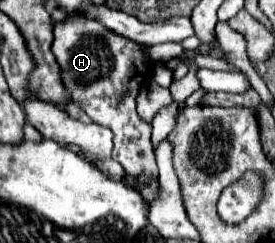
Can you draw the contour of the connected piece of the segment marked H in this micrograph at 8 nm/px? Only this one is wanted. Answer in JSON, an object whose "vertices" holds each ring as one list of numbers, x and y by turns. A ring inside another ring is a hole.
{"vertices":[[67,17,67,21,57,23,55,25,55,41,53,41,53,53,57,57,57,63,61,65,61,77,63,83,67,85,67,91,71,93,73,101,99,125,109,127,115,133,115,147,113,147,113,157,117,163,123,165,123,183,129,187,137,187,137,185,149,185,157,175,157,163,155,163,155,155,153,155,153,145,151,145,151,125,145,123,135,109,135,97,141,89,141,85,145,83,145,79,149,79,151,75,151,65,145,61,145,55,141,51,143,47,133,43,131,39,125,39,109,29,105,29,103,25,99,25,99,21,87,21,85,17],[131,75,133,75,133,99,129,105,129,83,131,83]]}

